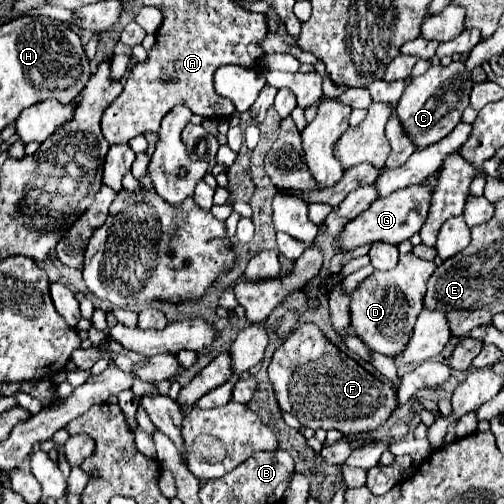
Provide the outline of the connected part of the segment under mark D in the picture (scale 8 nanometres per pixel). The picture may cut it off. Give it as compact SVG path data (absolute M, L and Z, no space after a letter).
M413 252L399 258L393 272L373 272L351 292L351 328L353 332L375 352L389 358L399 354L407 344L415 320L423 310L425 282L433 274L435 264L431 260L417 258Z

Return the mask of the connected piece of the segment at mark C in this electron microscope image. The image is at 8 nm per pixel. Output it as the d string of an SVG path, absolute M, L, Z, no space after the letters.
M455 62L447 68L433 66L423 76L417 76L409 82L401 100L397 102L397 118L401 120L403 130L415 148L427 148L453 132L455 124L461 122L463 110L469 106L471 88L471 74L463 62Z

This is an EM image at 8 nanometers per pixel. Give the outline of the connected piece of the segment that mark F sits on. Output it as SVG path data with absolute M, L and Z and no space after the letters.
M301 324L273 354L269 364L269 380L273 382L273 390L277 402L283 412L293 414L307 428L323 428L323 430L341 430L345 436L357 436L363 432L377 430L387 422L389 414L397 408L397 388L391 382L383 382L367 372L359 362L333 346L323 332L315 324Z

